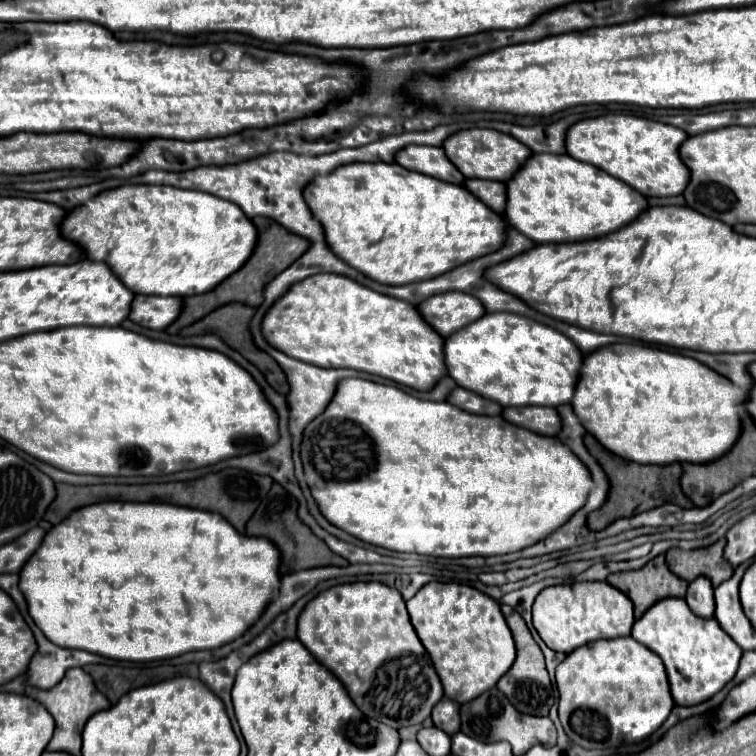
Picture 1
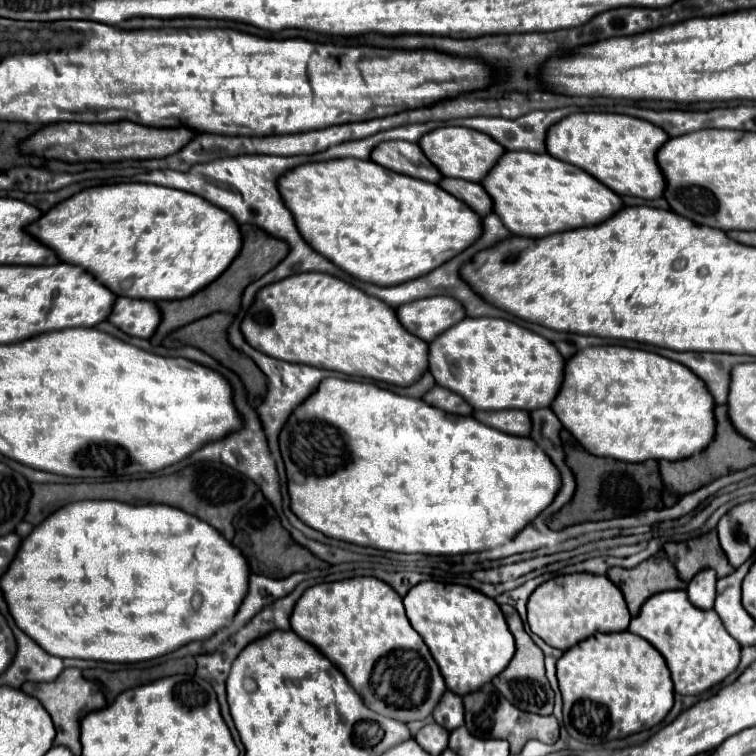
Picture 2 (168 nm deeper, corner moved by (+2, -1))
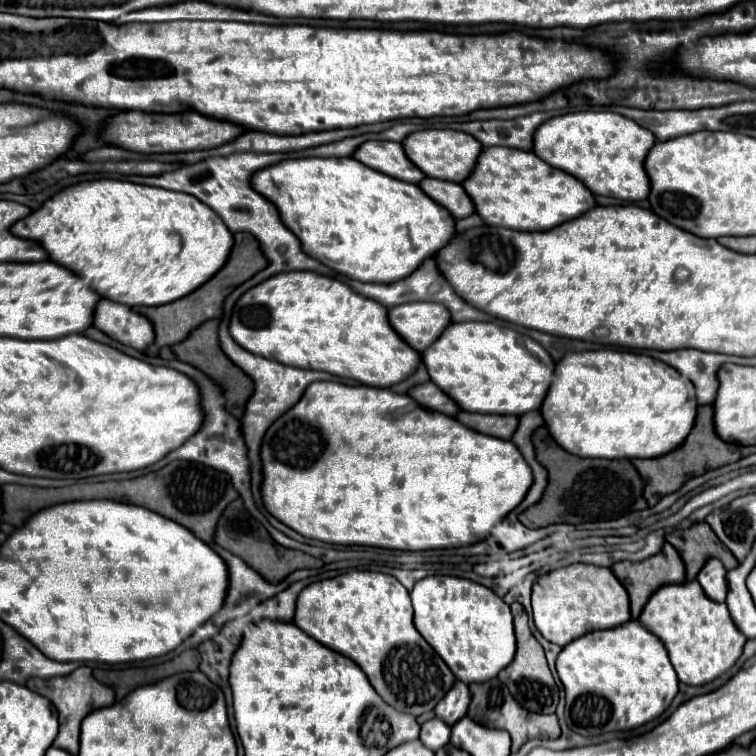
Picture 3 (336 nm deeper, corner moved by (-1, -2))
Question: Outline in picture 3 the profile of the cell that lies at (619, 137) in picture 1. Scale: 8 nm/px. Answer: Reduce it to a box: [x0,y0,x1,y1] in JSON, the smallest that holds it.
[532,112,654,202]

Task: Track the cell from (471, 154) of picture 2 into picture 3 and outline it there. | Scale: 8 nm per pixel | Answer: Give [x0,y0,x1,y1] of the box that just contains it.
[402,130,482,182]

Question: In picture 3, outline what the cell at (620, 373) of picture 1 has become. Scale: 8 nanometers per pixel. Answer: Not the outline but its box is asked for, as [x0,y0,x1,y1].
[540,350,696,458]

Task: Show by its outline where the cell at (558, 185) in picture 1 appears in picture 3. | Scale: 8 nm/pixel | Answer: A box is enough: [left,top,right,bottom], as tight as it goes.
[462,146,596,230]

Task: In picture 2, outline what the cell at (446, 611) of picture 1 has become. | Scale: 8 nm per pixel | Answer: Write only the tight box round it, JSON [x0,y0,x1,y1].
[403,581,515,695]

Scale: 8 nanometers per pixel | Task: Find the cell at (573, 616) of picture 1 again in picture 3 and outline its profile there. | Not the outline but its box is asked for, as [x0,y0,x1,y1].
[532,564,630,646]

